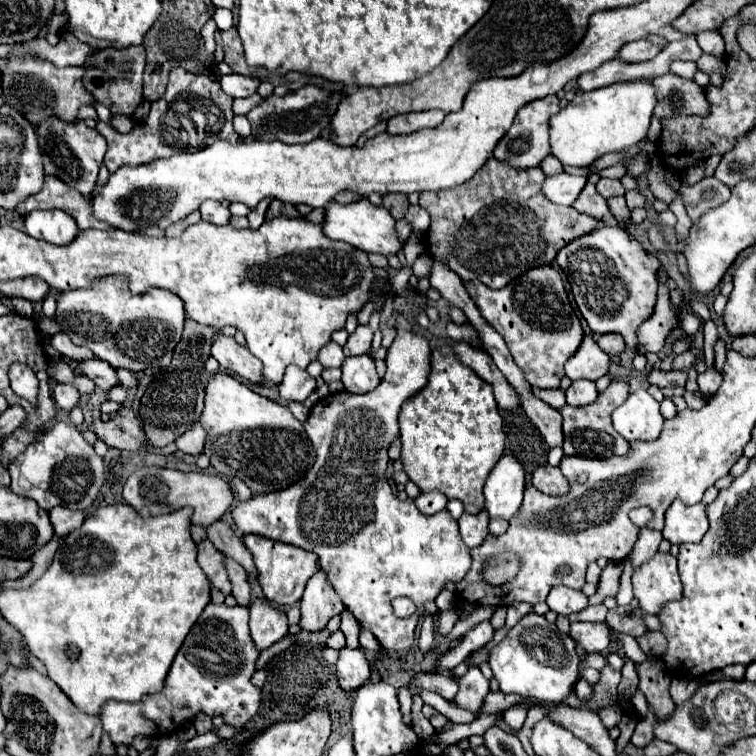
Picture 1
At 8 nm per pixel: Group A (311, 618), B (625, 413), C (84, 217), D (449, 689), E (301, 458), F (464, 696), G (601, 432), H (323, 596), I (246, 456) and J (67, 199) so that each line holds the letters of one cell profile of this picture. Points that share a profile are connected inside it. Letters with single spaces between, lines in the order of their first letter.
A H
B
C J
D
E I
F
G

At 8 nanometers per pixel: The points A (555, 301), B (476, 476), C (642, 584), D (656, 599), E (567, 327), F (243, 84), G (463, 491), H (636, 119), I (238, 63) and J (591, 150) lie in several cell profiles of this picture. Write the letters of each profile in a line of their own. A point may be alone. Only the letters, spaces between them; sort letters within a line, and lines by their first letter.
A E
B G
C D
F
H J
I

